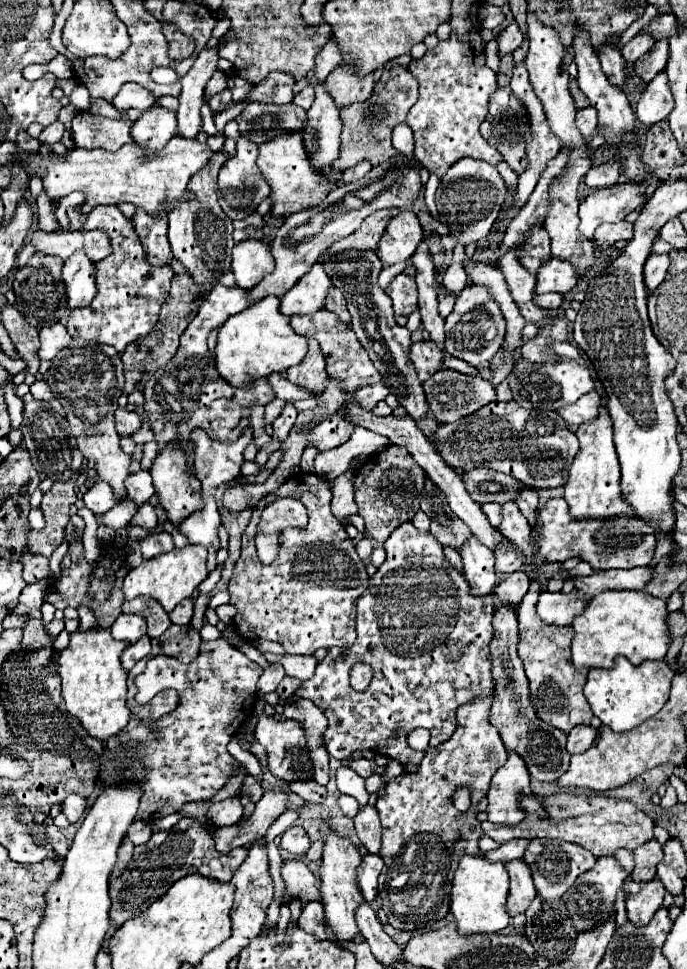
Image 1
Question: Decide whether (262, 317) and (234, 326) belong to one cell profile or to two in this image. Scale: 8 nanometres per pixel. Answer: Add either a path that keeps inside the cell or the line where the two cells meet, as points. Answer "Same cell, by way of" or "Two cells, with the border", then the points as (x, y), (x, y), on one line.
Same cell, by way of (248, 323)

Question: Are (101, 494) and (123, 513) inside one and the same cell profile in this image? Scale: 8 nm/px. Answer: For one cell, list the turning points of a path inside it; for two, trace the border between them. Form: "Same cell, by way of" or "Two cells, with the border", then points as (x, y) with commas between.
Two cells, with the border (98, 516), (102, 515), (103, 513), (107, 513), (107, 511), (110, 511), (117, 503), (120, 503), (120, 500)

